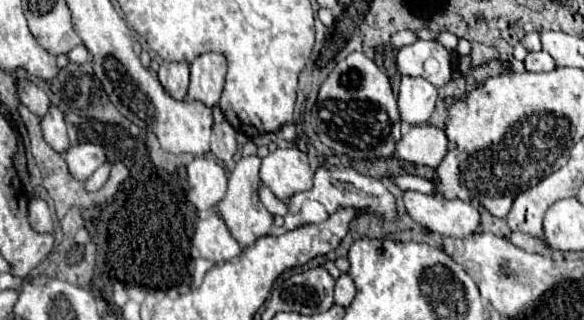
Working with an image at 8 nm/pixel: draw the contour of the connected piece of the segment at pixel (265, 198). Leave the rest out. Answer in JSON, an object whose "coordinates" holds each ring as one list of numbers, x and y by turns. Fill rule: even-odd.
{"coordinates":[[259,185,259,197,261,197,261,203,267,207,267,211,269,213,273,213,273,215,287,215,287,205,281,201,281,199,277,199,273,193,271,193,271,189,267,187,267,185]]}

